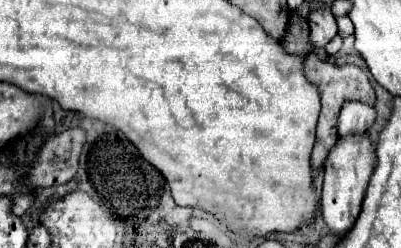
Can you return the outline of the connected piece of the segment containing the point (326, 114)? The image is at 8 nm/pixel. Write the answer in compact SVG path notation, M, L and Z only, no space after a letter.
M309 56L305 60L305 76L319 86L321 90L321 116L319 116L319 124L317 124L317 142L315 142L315 148L313 148L313 156L311 156L311 162L313 162L313 174L317 174L321 168L323 168L323 162L327 158L327 152L333 148L333 144L337 142L337 116L339 116L339 110L345 102L349 100L363 100L367 104L375 104L375 92L369 84L369 78L365 76L365 72L357 66L335 66L335 64L329 64L325 60L319 60L317 56Z

